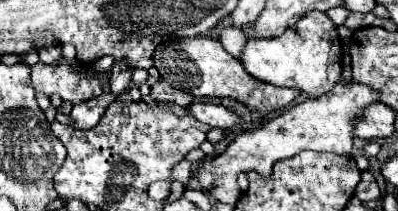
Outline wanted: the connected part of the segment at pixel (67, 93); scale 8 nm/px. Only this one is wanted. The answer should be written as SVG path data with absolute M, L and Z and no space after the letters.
M64 58L55 64L37 62L31 66L31 84L35 92L45 96L58 94L73 105L109 93L109 72L99 75L87 68L75 71Z

